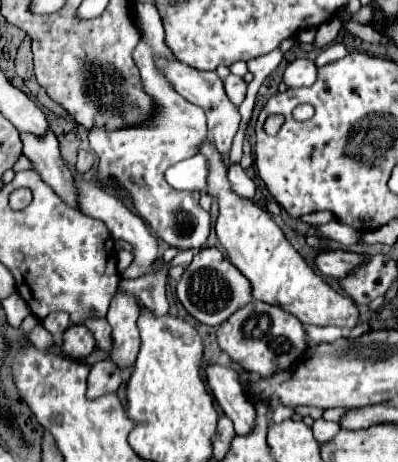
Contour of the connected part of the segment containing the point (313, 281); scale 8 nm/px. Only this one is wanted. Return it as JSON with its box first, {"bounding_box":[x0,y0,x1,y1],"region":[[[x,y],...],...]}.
{"bounding_box":[200,142,360,328],"region":[[[206,142],[200,148],[200,152],[208,156],[210,166],[206,192],[214,196],[220,204],[220,214],[216,220],[218,240],[226,248],[230,262],[250,280],[252,298],[284,308],[288,314],[294,314],[306,326],[338,326],[338,328],[358,326],[360,322],[358,306],[350,298],[334,290],[320,274],[316,274],[304,262],[304,258],[292,248],[292,244],[286,240],[286,236],[266,210],[258,208],[250,200],[242,200],[230,190],[226,166],[222,164],[220,154],[216,154],[216,148],[210,142]]]}

